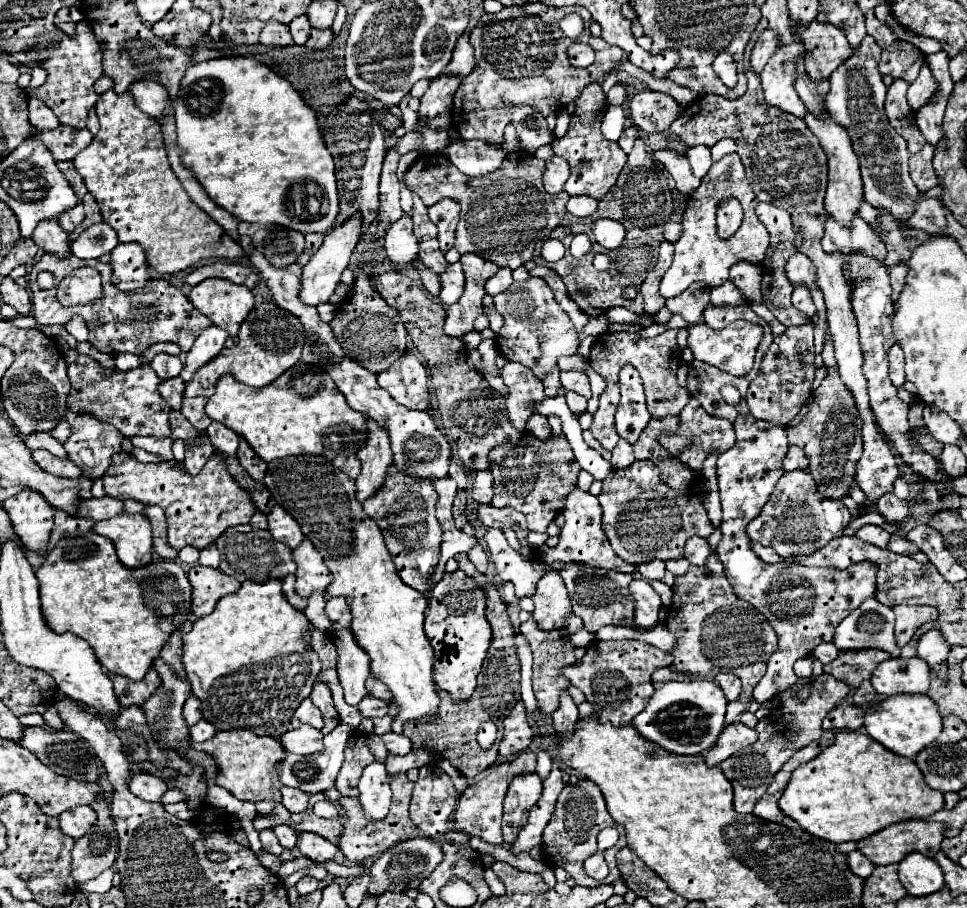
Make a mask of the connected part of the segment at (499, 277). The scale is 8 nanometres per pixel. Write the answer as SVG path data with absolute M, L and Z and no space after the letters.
M500 268L488 282L486 282L486 294L496 296L504 292L512 284L512 270L510 268Z

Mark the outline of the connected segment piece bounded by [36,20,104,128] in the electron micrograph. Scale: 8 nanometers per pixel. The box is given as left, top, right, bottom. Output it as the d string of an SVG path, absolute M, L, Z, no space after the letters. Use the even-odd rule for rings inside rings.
M82 20L78 22L78 28L72 36L66 34L66 40L62 40L62 48L54 48L54 62L46 62L46 96L36 96L58 116L62 124L70 124L74 128L86 128L88 112L98 100L94 82L104 74L102 50L90 30L92 28Z

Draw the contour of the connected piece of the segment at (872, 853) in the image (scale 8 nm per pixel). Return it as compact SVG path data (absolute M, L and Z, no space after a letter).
M904 820L904 822L896 822L864 840L858 842L858 850L862 854L866 854L874 864L884 866L884 864L896 864L900 862L906 854L910 852L922 852L922 854L930 854L934 856L940 850L940 842L944 840L944 830L946 826L942 822L928 822L928 820Z

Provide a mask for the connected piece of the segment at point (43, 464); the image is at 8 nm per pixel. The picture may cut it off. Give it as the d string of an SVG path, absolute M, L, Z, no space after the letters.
M34 450L34 452L32 452L32 458L34 458L34 462L36 462L42 470L46 470L46 472L50 472L50 474L54 474L54 476L78 478L78 476L82 474L80 468L78 468L72 460L68 460L68 458L56 458L56 456L52 456L50 452L46 452L46 450Z

